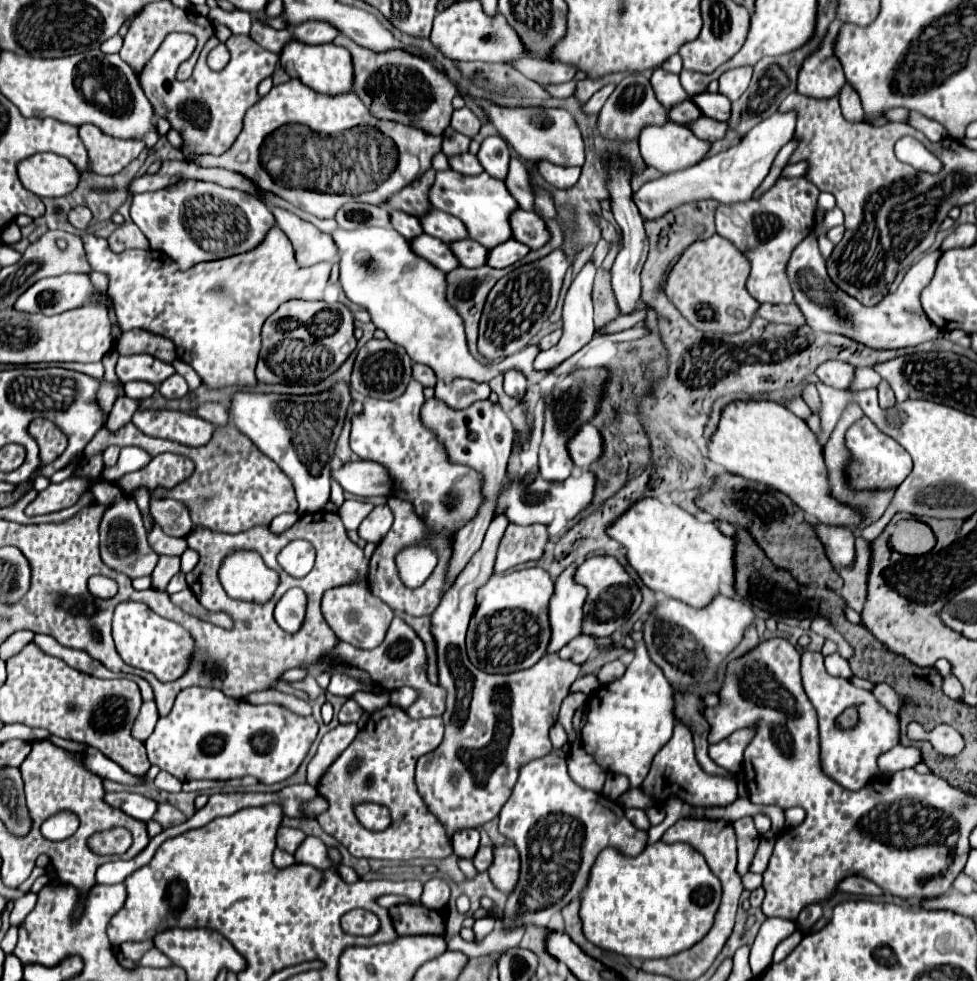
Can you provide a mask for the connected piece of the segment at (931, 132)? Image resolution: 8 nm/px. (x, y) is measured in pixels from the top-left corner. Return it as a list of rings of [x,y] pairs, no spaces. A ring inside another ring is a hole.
[[[910,113],[910,125],[920,129],[930,141],[942,141],[948,135],[944,125],[940,125],[938,121],[932,121],[928,117],[922,117],[920,113]]]

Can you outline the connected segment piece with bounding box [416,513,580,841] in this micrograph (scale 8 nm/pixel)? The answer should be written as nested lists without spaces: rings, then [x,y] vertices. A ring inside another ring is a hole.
[[[498,513],[492,519],[480,549],[474,553],[474,557],[462,569],[462,573],[458,575],[454,585],[444,593],[438,609],[432,613],[432,635],[438,643],[440,685],[448,691],[446,713],[442,717],[444,725],[446,725],[446,733],[444,733],[444,741],[432,753],[426,753],[418,759],[416,785],[418,785],[418,793],[422,795],[426,807],[430,809],[430,813],[444,825],[446,837],[450,841],[452,841],[454,833],[458,833],[462,829],[478,829],[482,823],[492,821],[500,813],[502,805],[508,801],[512,787],[518,781],[518,773],[520,773],[522,765],[526,765],[534,759],[540,759],[552,751],[548,731],[558,719],[562,699],[570,693],[570,685],[580,675],[580,667],[576,663],[564,661],[556,653],[548,653],[546,657],[542,657],[542,661],[538,661],[538,665],[534,665],[530,669],[508,673],[508,675],[488,675],[488,673],[476,669],[466,655],[464,639],[466,639],[468,621],[470,621],[474,607],[476,607],[476,591],[494,573],[494,561],[496,561],[498,545],[500,545],[504,531],[506,531],[506,525],[508,525],[508,519],[502,513]],[[452,773],[460,775],[460,779],[456,783],[450,781]]]

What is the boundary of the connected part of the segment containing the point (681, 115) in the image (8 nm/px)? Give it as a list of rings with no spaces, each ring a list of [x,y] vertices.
[[[686,99],[682,101],[682,105],[676,105],[674,109],[670,109],[670,121],[680,123],[680,125],[688,125],[700,117],[702,117],[702,111],[692,99]]]

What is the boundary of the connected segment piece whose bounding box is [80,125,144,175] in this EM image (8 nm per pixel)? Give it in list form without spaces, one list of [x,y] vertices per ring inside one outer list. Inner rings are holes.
[[[94,125],[80,127],[80,139],[90,157],[90,169],[98,175],[114,175],[134,161],[144,149],[142,141],[112,141]]]

